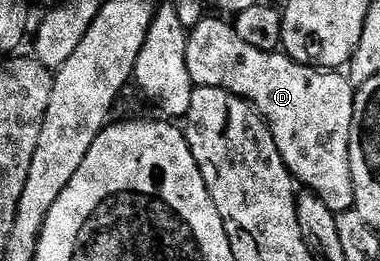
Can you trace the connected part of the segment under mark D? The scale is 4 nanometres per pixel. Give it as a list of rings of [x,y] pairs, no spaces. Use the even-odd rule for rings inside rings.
[[[207,18],[201,20],[195,28],[189,31],[189,40],[187,42],[187,66],[191,75],[191,80],[195,86],[200,88],[219,88],[220,90],[228,90],[232,94],[239,96],[241,100],[247,100],[249,104],[254,106],[259,116],[270,126],[270,132],[274,135],[276,146],[280,150],[280,158],[284,158],[284,166],[289,170],[291,176],[303,189],[309,190],[317,194],[320,202],[324,202],[324,206],[328,206],[328,210],[334,213],[343,212],[354,207],[354,183],[352,182],[352,166],[350,165],[349,146],[350,146],[350,124],[353,122],[354,112],[354,95],[355,85],[351,84],[349,79],[341,71],[323,70],[320,68],[312,68],[309,64],[301,64],[296,62],[285,52],[279,50],[277,52],[265,52],[264,50],[256,50],[256,46],[248,46],[248,42],[240,42],[240,34],[236,34],[233,23],[222,20],[213,20]]]

